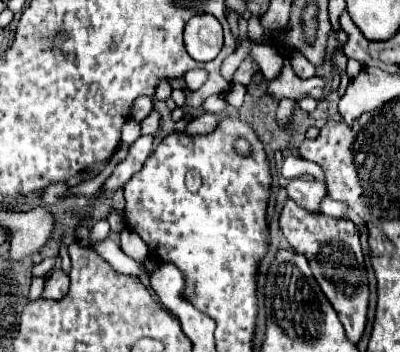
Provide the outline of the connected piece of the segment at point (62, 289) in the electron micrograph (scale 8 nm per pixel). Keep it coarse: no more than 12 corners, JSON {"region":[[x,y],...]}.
{"region":[[60,268],[46,278],[42,298],[64,298],[70,278]]}

